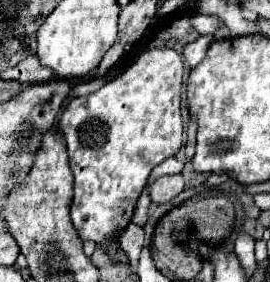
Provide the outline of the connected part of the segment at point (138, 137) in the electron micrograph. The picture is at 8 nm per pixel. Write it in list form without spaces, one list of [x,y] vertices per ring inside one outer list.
[[[169,47],[147,49],[135,63],[113,81],[105,83],[99,91],[71,99],[59,119],[59,133],[65,139],[69,153],[69,167],[75,177],[75,197],[71,205],[71,219],[81,235],[97,245],[115,243],[129,225],[137,199],[147,185],[151,171],[165,159],[177,155],[183,145],[183,121],[181,121],[181,81],[183,59]]]

